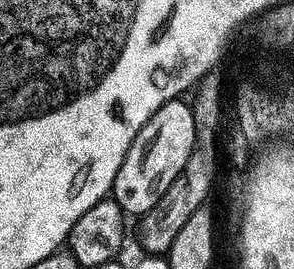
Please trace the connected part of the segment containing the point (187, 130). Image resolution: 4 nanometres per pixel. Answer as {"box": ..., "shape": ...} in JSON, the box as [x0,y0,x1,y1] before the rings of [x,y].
{"box":[111,98,197,217],"shape":[[[180,98],[163,105],[135,137],[111,192],[111,198],[125,210],[126,216],[140,217],[151,213],[151,209],[163,201],[167,189],[175,185],[183,169],[187,169],[187,161],[191,161],[197,150],[197,112],[185,102]]]}

